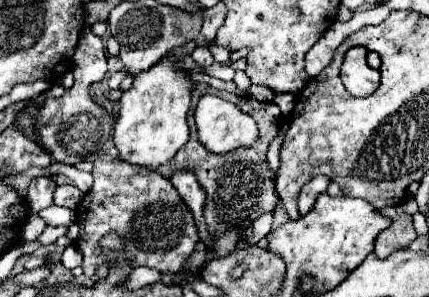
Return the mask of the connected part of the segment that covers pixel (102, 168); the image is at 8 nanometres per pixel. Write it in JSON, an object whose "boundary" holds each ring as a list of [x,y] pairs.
{"boundary":[[[101,155],[95,159],[91,173],[95,183],[77,207],[77,247],[83,253],[83,273],[87,277],[93,277],[95,269],[103,263],[97,253],[97,243],[109,231],[117,231],[127,237],[129,257],[137,267],[147,265],[161,273],[179,273],[183,261],[193,253],[199,235],[187,205],[171,181],[153,171],[135,173],[135,165],[127,165],[125,161],[119,161],[111,155]]]}

